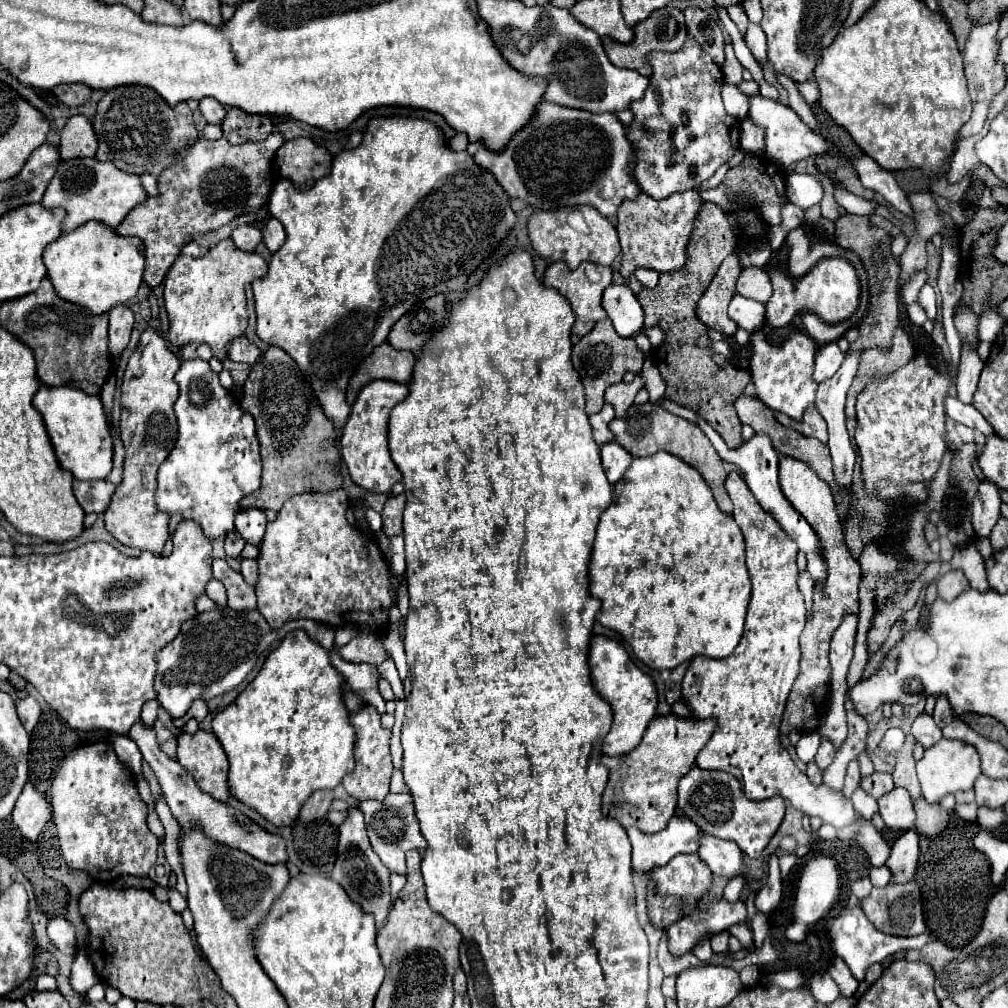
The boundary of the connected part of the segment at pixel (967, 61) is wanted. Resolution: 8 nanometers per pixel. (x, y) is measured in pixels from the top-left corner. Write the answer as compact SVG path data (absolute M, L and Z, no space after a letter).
M993 19L993 21L977 21L973 27L971 27L971 33L969 33L969 39L965 43L965 49L963 49L963 67L965 67L965 77L967 77L967 87L969 87L969 97L971 97L971 103L973 103L973 115L971 119L963 125L963 129L959 131L959 137L967 137L967 135L977 135L981 129L983 129L983 123L985 123L985 117L987 117L987 107L989 107L989 101L1005 87L1005 71L1003 71L1003 63L997 63L997 51L999 51L999 43L995 41L995 35L997 35L997 29L999 29L999 19Z

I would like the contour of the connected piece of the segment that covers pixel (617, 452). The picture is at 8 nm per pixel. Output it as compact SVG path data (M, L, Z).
M611 441L605 447L601 447L601 461L603 461L603 469L605 469L609 483L615 485L629 469L633 457L629 457L629 453L621 445Z

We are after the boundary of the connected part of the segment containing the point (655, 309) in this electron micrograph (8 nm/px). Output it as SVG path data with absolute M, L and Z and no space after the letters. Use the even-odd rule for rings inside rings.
M705 203L695 223L687 249L687 265L681 271L663 273L655 289L643 289L637 297L645 311L645 327L659 325L665 331L665 343L653 351L653 361L667 385L665 397L697 411L723 437L727 447L737 449L741 445L741 421L733 409L733 401L737 401L751 381L751 373L737 371L731 363L721 369L711 359L711 347L695 347L695 339L707 333L707 327L695 315L695 305L705 293L705 287L709 287L721 261L735 251L737 237L727 221L727 211L715 203Z

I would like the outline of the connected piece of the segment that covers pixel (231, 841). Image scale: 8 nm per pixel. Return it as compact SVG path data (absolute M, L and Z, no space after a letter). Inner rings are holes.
M137 721L137 725L133 725L133 729L129 729L129 737L139 745L143 759L151 765L151 769L155 771L159 785L163 789L163 795L171 807L173 817L177 819L177 823L183 829L189 829L189 825L199 823L205 831L205 835L209 835L211 839L225 843L233 849L241 849L245 853L249 853L251 857L263 861L263 863L287 863L287 847L285 841L279 835L271 835L267 831L263 831L259 825L255 825L251 819L247 819L241 811L213 799L211 795L203 793L197 783L193 781L193 777L189 775L189 771L185 771L175 759L169 759L161 749L159 749L159 741L155 737L155 729L143 725L143 721Z

